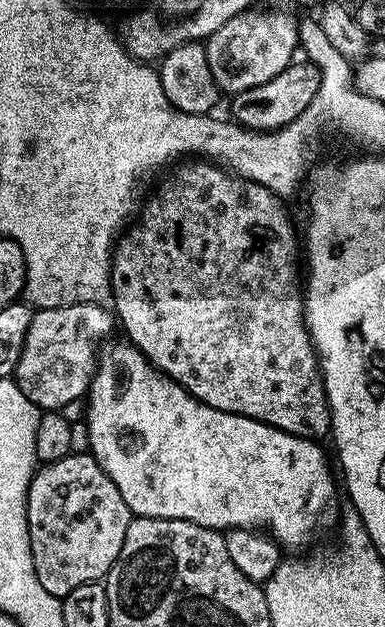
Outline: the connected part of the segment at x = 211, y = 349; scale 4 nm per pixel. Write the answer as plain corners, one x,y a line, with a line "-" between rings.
190,160
182,165
186,164
163,180
162,187
147,200
142,215
141,210
137,215
138,223
134,227
131,225
114,243
114,253
110,260
110,296
120,330
127,334
123,335
130,345
135,346
156,369
167,374
172,381
179,382
190,395
204,404
220,412
232,412
260,420
292,436
322,440
322,437
330,434
330,405
326,399
314,341
310,339
310,330
306,327
304,282
300,277
299,231
298,234
294,231
294,222
289,212
282,207
285,206
283,199
260,183
239,178
206,160

